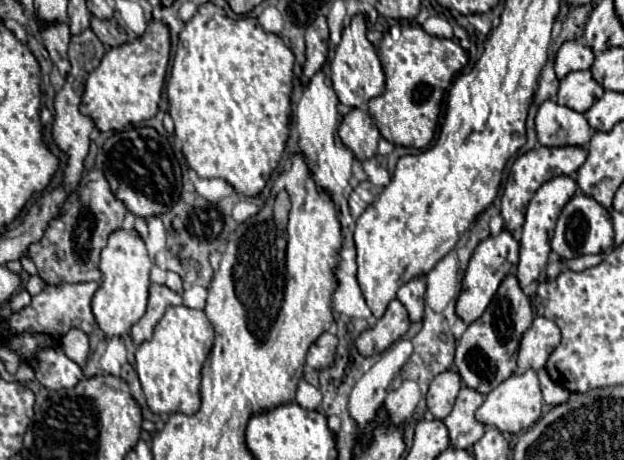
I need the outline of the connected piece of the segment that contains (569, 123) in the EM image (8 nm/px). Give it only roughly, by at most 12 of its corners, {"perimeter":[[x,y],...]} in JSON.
{"perimeter":[[548,99],[536,133],[544,147],[586,147],[582,113]]}

